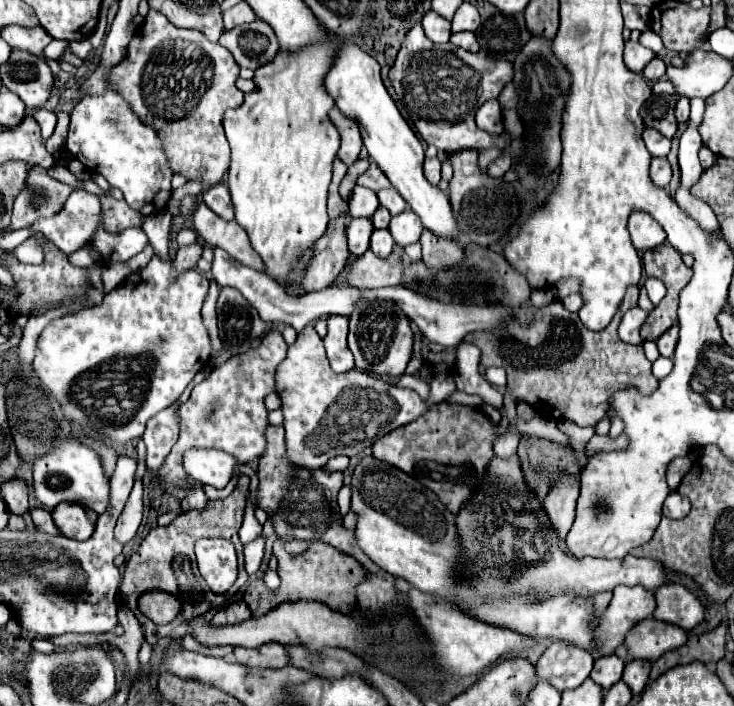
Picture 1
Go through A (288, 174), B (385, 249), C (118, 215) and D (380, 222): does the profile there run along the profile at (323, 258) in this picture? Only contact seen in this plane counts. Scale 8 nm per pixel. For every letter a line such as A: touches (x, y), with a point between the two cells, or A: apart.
A: touches (323, 234)
B: apart
C: apart
D: apart

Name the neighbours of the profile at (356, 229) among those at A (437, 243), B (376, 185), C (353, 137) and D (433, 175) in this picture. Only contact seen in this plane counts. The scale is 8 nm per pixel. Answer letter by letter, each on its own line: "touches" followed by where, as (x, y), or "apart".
A: apart
B: apart
C: apart
D: apart

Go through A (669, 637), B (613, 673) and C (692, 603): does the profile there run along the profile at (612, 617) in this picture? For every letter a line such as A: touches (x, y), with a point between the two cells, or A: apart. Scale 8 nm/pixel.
A: touches (632, 627)
B: touches (607, 654)
C: touches (655, 603)

